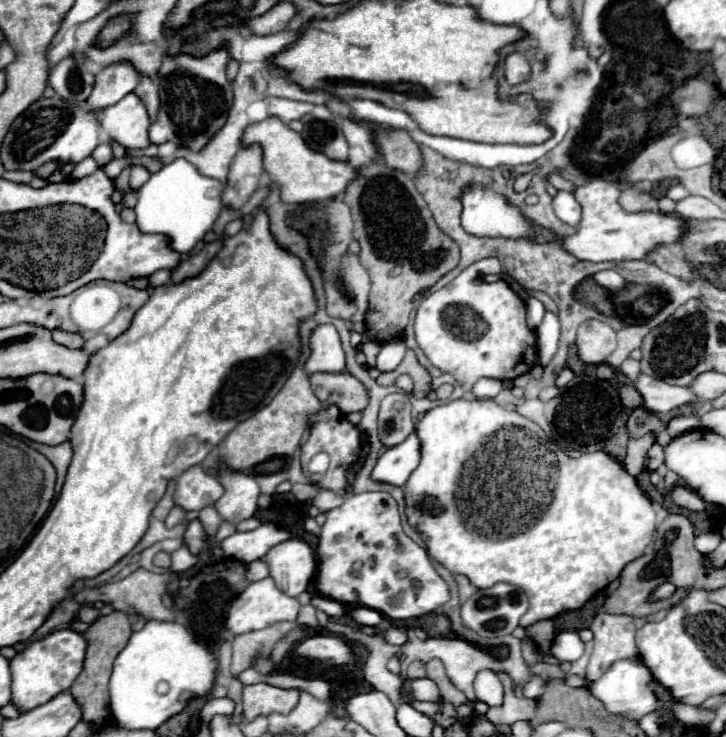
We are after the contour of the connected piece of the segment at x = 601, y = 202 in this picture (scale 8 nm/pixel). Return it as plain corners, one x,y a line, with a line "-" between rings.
592,180
584,186
578,186
574,196
582,204
582,222
578,226
578,232
564,240
564,248
580,260
588,260
588,262
644,260
660,246
682,242
682,236
688,232
688,228
682,226
682,218
672,214
624,212
622,206
618,204
620,190
606,180

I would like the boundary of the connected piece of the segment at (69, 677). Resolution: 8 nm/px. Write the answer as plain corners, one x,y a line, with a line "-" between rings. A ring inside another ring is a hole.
56,630
42,640
32,642
24,652
18,652
10,660
10,674
12,674
12,702
22,710
28,712
56,694
68,690
78,674
82,672
84,654
86,654
86,638
76,630

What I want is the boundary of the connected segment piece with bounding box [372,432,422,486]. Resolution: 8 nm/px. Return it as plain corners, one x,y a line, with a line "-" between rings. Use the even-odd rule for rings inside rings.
412,432
404,442
398,446
388,448
372,470
372,478
380,482
390,482
396,486
404,486
410,474
418,468
420,462
420,442
418,434

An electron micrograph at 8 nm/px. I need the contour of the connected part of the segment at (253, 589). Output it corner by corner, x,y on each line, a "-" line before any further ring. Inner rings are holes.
266,576
264,580
252,582
230,606
230,622
226,618
226,628
230,628
232,634
244,634
244,632
252,632
252,630
262,630
270,624
282,622
282,620
296,620
298,612
300,612
302,604
298,602
298,598
290,598
286,594
282,594
276,586
274,580
270,576

